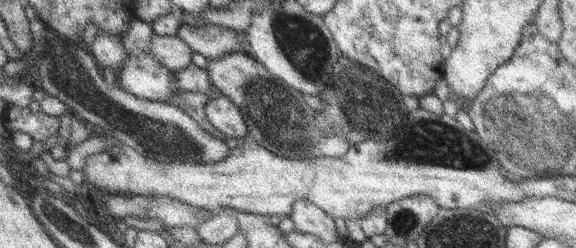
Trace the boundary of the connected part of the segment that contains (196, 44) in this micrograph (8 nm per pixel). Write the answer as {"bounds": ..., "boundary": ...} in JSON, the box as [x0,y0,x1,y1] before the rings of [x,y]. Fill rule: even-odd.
{"bounds":[175,24,247,60],"boundary":[[[180,24],[175,36],[206,60],[216,60],[230,52],[244,53],[242,43],[247,42],[246,36],[244,34],[242,36],[242,32],[216,25],[192,27]]]}

